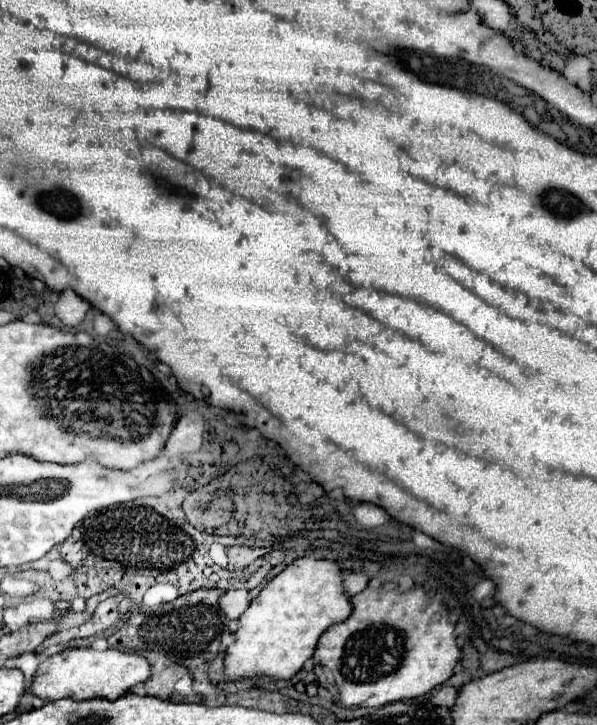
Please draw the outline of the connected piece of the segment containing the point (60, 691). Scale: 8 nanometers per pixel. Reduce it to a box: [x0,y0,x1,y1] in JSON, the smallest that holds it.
[31,647,151,701]

